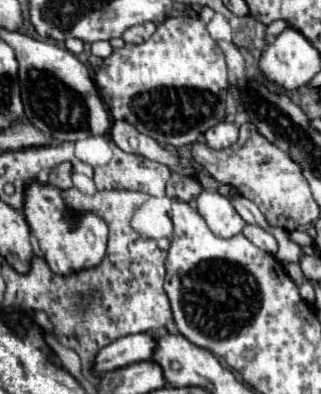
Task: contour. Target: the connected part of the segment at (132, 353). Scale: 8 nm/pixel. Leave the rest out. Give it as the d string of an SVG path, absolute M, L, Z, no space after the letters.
M141 332L133 336L123 336L109 344L109 348L101 348L97 354L97 374L105 374L115 368L123 368L141 360L149 360L157 348L157 336Z

